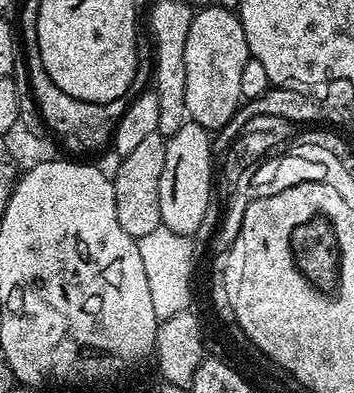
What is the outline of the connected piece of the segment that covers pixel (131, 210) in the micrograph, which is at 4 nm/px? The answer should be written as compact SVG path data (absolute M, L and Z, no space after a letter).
M159 133L146 137L134 151L129 151L119 162L119 170L113 173L115 187L115 206L117 207L117 223L121 223L121 231L132 239L148 235L161 225L161 207L159 206L159 188L161 187L161 171L165 168L165 147L167 142Z

